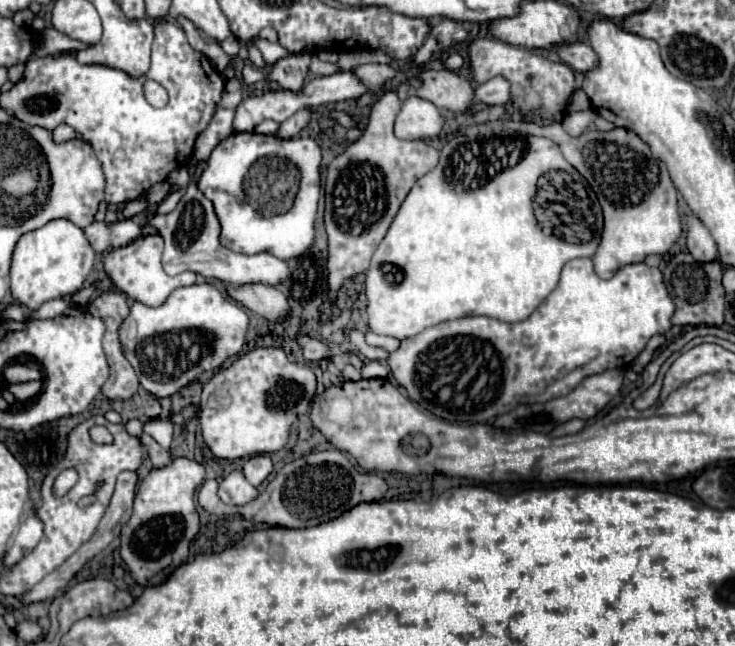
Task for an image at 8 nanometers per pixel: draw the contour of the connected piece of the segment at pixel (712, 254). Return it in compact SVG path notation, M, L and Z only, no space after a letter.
M690 213L690 215L686 215L686 223L688 223L686 245L688 245L688 251L692 253L692 257L698 259L700 263L708 263L712 259L718 259L716 243L712 239L710 231L702 225L702 221Z

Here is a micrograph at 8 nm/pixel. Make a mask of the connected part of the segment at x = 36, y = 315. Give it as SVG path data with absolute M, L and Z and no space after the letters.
M52 299L52 301L46 301L38 311L34 311L32 319L52 319L52 317L64 313L66 309L68 309L68 301Z

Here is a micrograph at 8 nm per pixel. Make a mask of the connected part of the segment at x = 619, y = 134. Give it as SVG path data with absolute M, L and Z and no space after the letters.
M522 121L520 129L558 143L566 161L576 167L594 189L604 213L602 239L592 257L594 271L600 279L610 279L618 267L642 263L648 255L668 253L672 243L682 233L676 189L670 181L666 165L652 159L650 147L634 131L618 127L608 133L584 131L578 137L570 137L562 129L560 121L546 125Z

